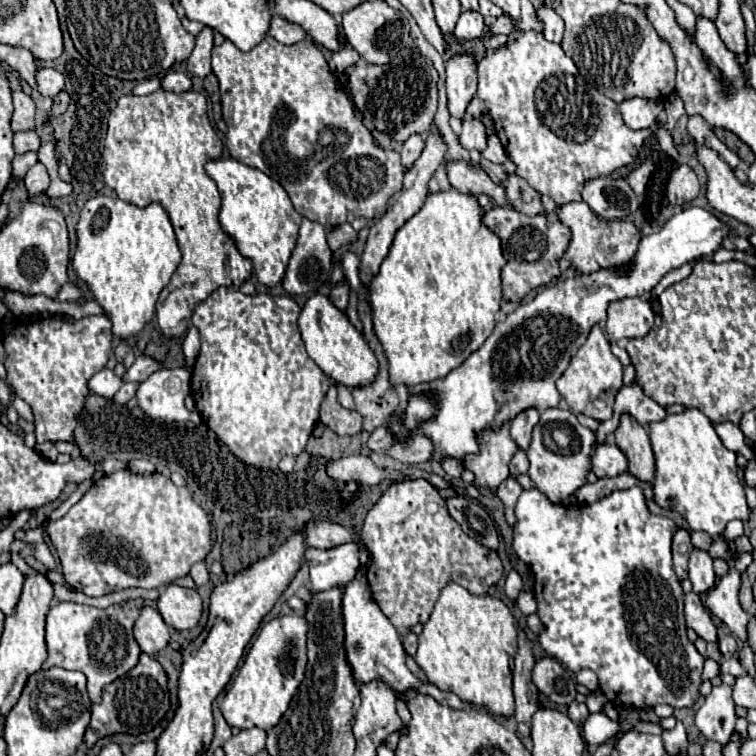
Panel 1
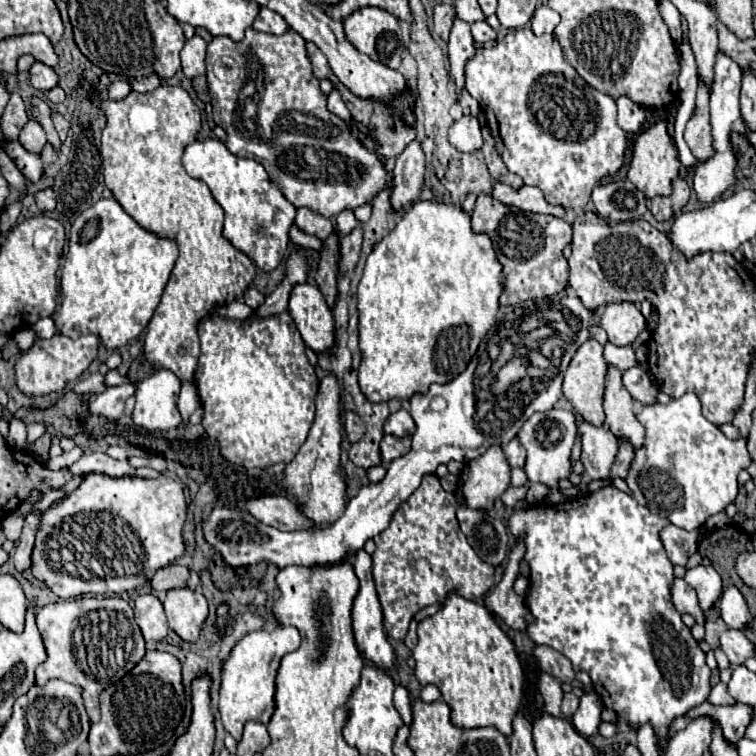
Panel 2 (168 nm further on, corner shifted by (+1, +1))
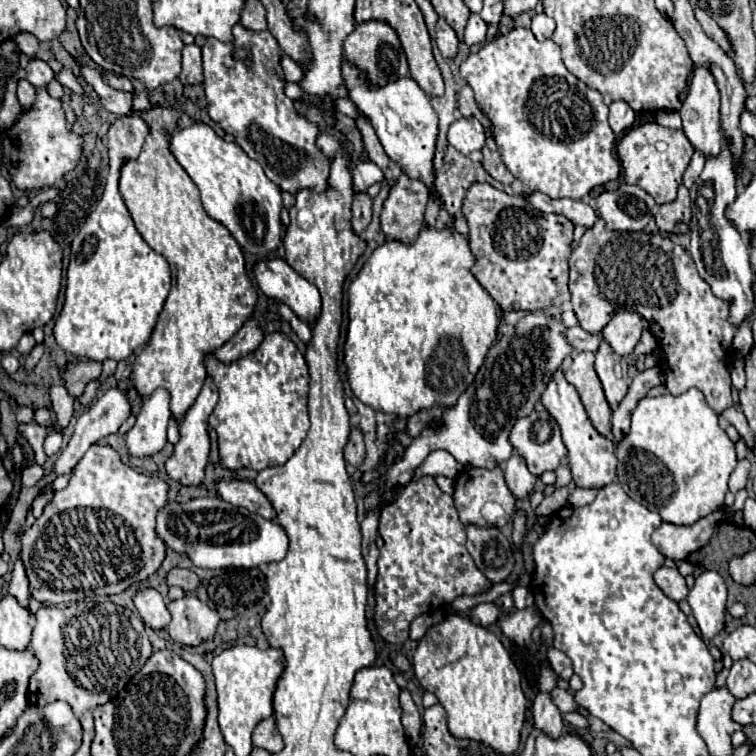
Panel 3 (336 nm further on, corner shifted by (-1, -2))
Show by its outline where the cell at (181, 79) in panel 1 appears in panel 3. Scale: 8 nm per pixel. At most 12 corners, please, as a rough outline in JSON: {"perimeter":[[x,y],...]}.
{"perimeter":[[104,74],[104,80],[124,92],[134,92],[126,76]]}

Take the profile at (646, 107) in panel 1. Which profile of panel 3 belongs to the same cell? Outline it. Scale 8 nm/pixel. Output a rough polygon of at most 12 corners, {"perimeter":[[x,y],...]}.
{"perimeter":[[618,100],[610,104],[610,128],[622,136],[632,128],[632,108]]}

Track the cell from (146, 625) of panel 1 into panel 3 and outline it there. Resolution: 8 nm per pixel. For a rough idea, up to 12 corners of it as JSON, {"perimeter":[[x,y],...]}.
{"perimeter":[[154,588],[138,590],[134,606],[146,628],[168,626],[170,612]]}

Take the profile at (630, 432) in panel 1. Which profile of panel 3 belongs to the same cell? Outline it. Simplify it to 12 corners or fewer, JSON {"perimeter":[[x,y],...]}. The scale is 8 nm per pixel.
{"perimeter":[[604,340],[596,374],[610,408],[628,392],[628,362]]}

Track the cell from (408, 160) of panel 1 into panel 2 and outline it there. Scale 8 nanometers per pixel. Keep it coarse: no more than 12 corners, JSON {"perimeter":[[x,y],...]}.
{"perimeter":[[412,141],[396,159],[390,205],[400,211],[418,201],[424,153]]}

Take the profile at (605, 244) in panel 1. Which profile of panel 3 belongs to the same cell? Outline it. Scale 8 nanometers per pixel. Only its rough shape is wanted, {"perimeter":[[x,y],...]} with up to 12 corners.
{"perimeter":[[584,232],[570,293],[592,334],[622,306],[662,328],[680,396],[734,406],[738,326],[690,252],[660,234]]}

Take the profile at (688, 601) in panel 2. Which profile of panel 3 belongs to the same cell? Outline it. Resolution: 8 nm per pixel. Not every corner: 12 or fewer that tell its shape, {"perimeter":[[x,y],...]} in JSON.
{"perimeter":[[666,566],[656,570],[656,584],[674,602],[688,596],[684,576]]}

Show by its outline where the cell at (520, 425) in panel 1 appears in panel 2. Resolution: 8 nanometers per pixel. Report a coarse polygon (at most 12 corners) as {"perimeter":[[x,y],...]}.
{"perimeter":[[512,439],[502,449],[510,467],[524,467],[526,449],[518,439]]}

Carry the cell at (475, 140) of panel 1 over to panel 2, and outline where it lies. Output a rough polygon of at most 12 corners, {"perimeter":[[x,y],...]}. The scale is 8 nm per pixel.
{"perimeter":[[462,117],[448,141],[464,153],[482,147],[476,117]]}

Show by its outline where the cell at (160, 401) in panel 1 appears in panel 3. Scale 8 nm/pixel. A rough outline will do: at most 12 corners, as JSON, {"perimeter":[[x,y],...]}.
{"perimeter":[[156,388],[126,434],[128,452],[152,456],[166,444],[170,392]]}

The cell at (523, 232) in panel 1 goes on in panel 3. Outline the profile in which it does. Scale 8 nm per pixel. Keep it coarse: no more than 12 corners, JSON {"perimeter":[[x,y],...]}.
{"perimeter":[[472,184],[472,274],[506,310],[570,300],[574,224]]}

